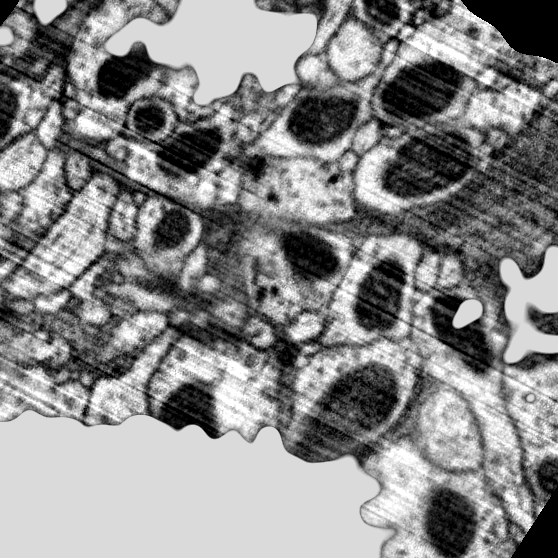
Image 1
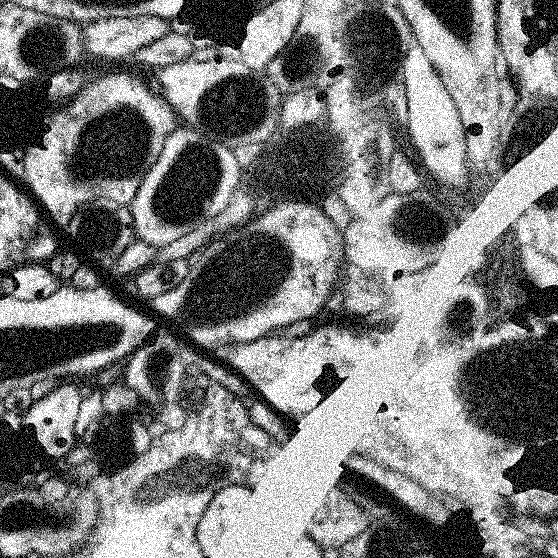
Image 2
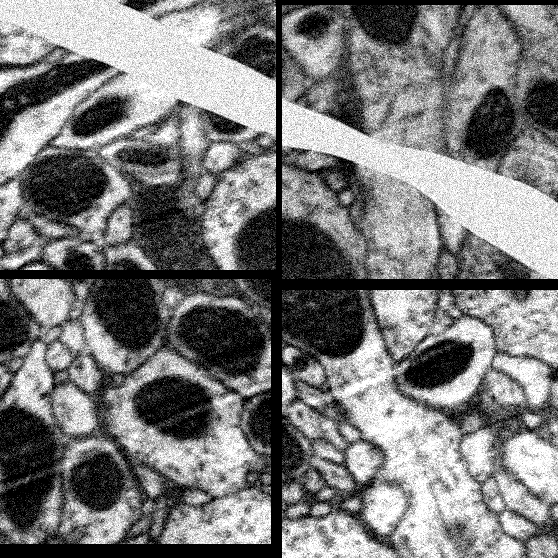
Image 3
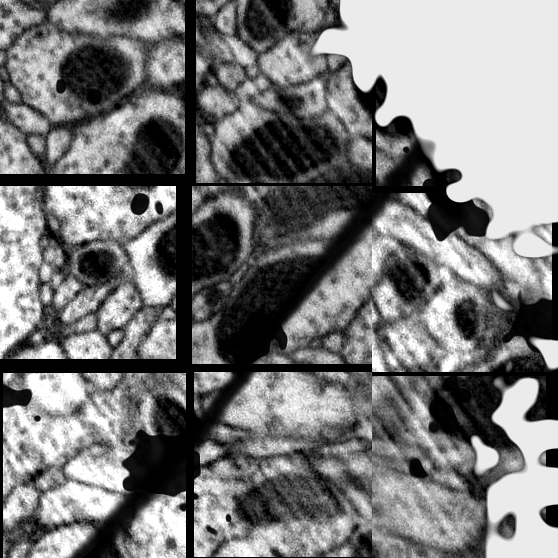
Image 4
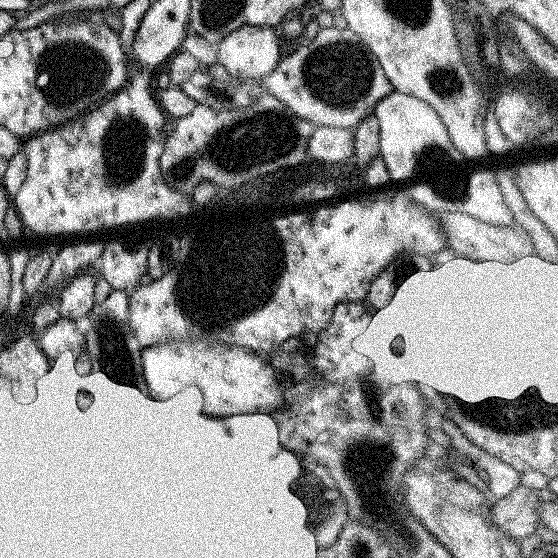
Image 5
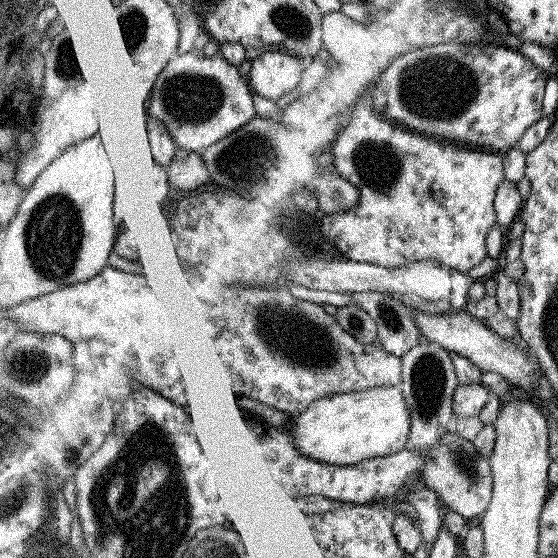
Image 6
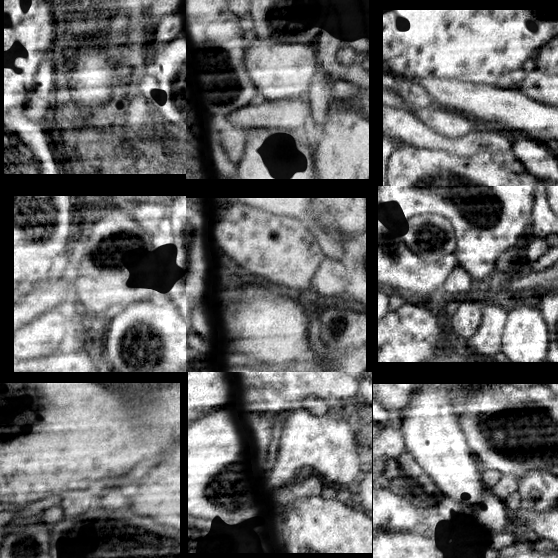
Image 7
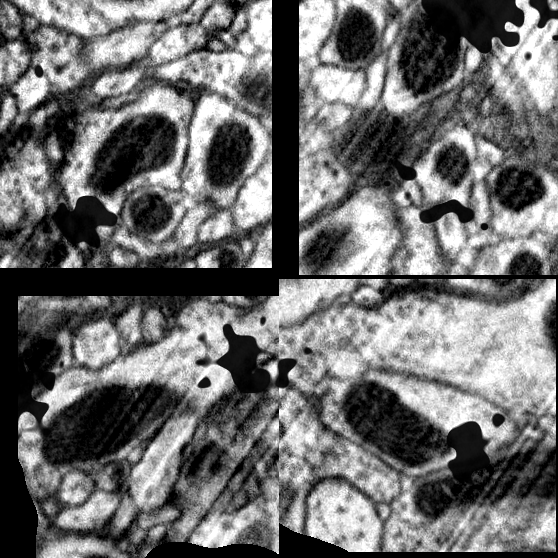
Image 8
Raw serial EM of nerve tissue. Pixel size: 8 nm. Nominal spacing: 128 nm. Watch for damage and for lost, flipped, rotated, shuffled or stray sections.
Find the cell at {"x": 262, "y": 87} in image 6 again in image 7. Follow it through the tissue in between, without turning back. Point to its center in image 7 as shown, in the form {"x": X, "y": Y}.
{"x": 282, "y": 70}

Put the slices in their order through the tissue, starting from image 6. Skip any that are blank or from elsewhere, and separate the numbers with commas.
6, 5, 4, 3, 2, 8, 7, 1

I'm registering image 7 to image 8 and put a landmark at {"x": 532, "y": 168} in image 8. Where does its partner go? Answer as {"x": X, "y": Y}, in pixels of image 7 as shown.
{"x": 117, "y": 238}

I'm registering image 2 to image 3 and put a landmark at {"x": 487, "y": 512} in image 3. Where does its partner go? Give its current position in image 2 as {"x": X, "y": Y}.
{"x": 1, "y": 390}

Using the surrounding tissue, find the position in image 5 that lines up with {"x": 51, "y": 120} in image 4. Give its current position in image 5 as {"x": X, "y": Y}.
{"x": 21, "y": 130}

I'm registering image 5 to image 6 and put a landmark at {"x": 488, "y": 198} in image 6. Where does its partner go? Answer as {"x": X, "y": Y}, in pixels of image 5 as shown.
{"x": 25, "y": 186}

